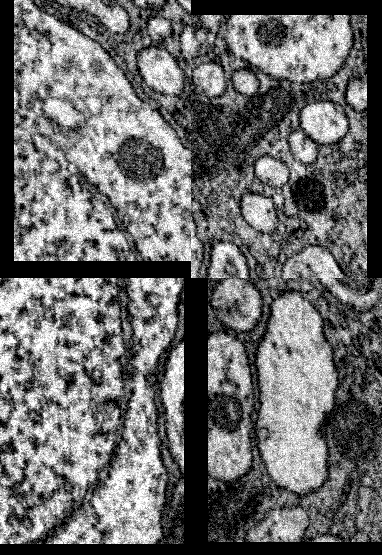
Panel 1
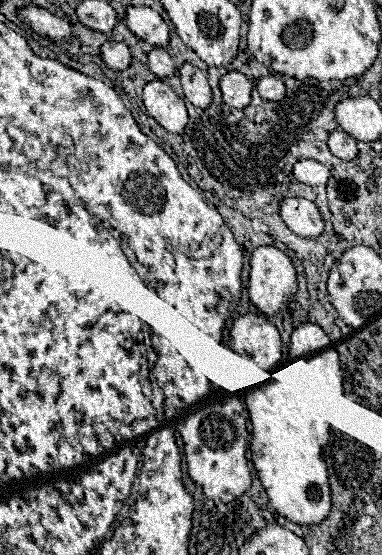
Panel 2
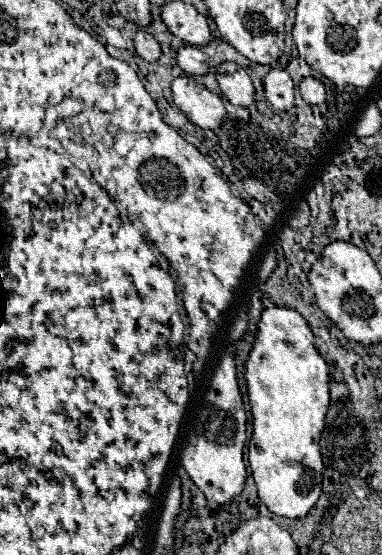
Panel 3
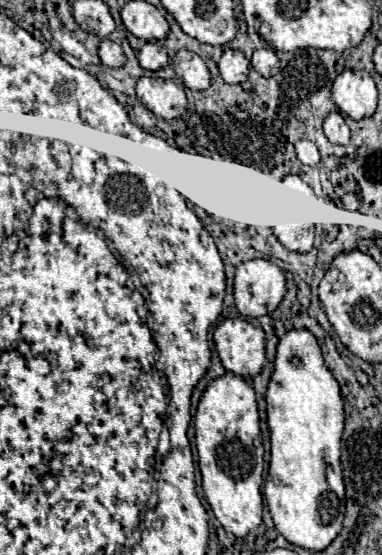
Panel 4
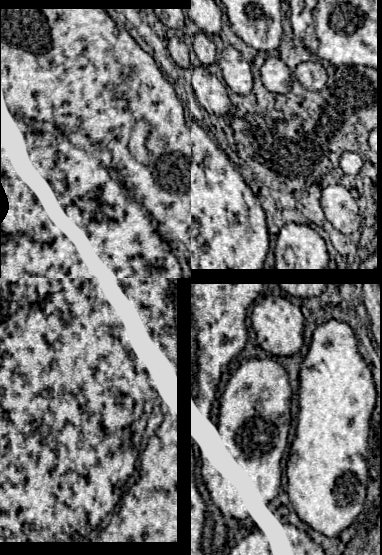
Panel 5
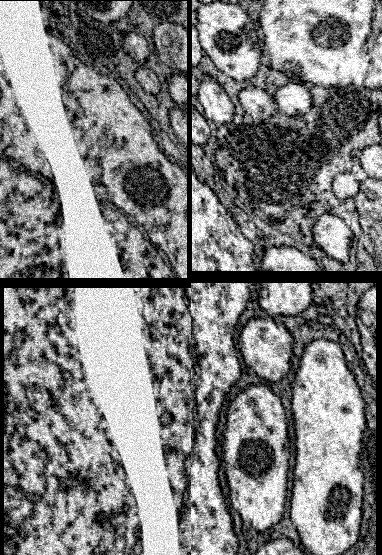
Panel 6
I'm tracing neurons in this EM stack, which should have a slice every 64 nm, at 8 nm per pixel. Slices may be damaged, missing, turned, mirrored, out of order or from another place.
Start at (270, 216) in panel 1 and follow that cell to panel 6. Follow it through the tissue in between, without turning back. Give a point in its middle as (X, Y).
(332, 233)

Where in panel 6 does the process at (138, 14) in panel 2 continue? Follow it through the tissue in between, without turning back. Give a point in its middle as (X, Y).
(175, 46)

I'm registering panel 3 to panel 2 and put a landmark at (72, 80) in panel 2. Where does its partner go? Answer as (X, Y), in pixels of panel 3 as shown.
(99, 58)

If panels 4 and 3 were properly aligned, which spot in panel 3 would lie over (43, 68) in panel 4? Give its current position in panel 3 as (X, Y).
(85, 56)

